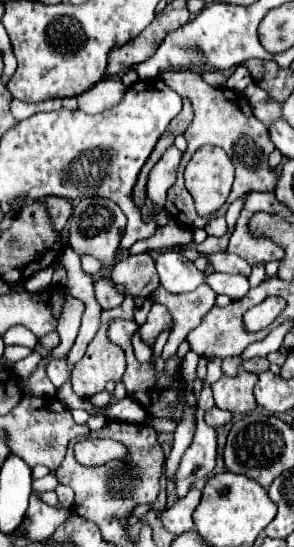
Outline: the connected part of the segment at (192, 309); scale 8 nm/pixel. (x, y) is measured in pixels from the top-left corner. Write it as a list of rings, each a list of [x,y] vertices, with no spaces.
[[[202,285],[190,293],[168,293],[164,287],[158,287],[156,293],[152,293],[152,299],[156,303],[166,305],[176,323],[162,351],[162,359],[166,361],[168,357],[176,354],[180,343],[186,340],[188,333],[214,307],[216,293],[208,285]]]

